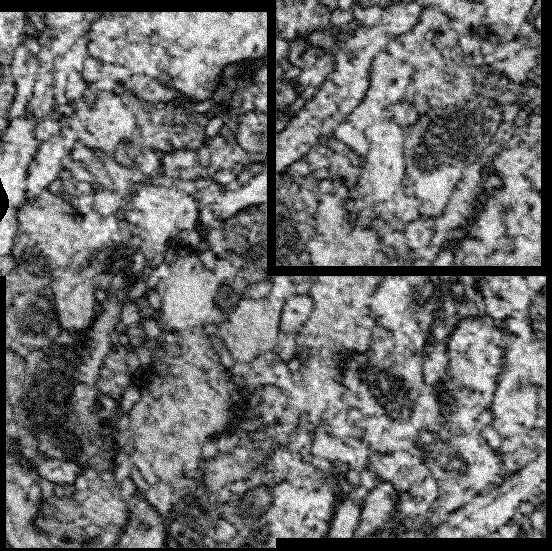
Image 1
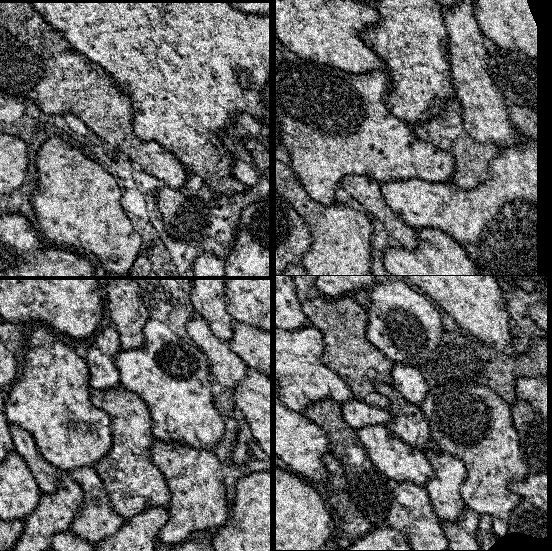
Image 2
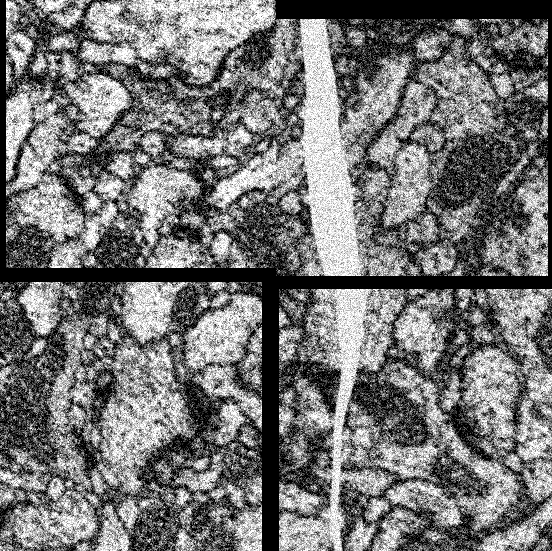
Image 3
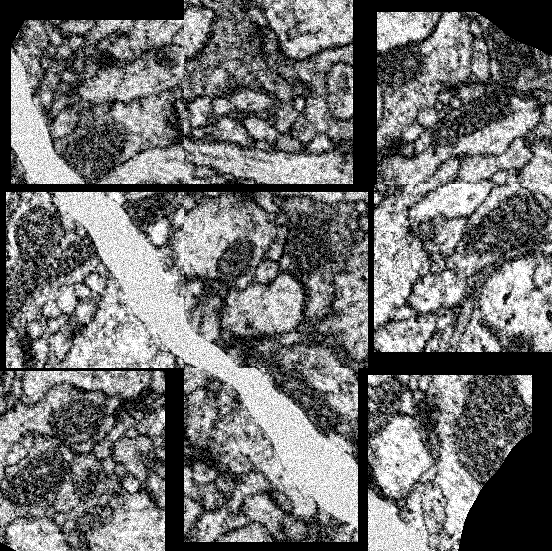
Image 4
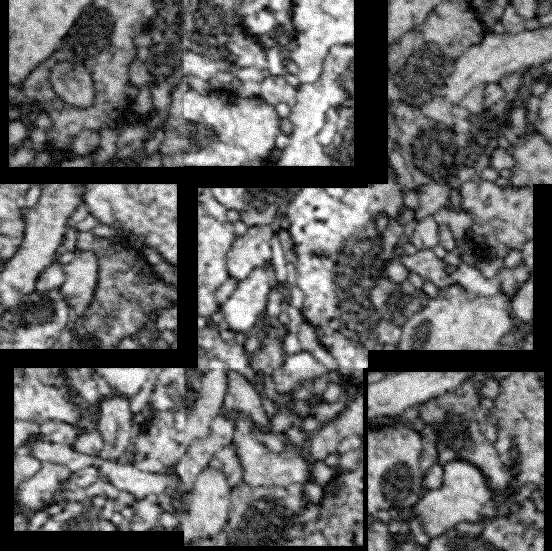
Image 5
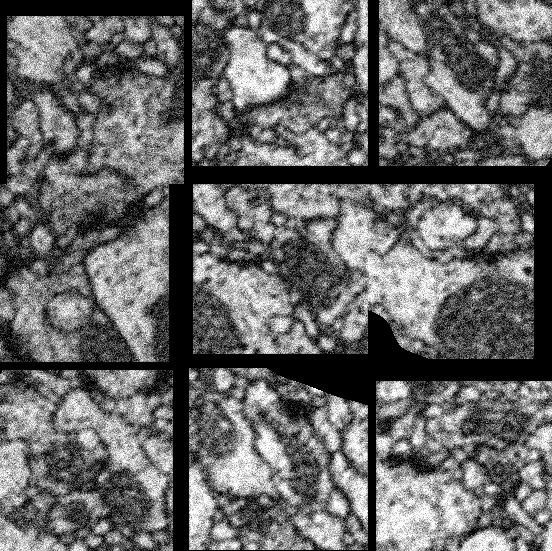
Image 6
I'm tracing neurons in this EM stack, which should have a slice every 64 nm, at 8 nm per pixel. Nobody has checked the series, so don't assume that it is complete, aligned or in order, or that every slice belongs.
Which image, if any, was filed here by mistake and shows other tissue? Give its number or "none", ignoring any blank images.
2

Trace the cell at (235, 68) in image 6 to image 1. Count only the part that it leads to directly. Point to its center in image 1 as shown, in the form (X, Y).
(256, 325)

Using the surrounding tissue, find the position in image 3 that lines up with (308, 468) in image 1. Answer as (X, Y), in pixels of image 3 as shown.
(313, 496)

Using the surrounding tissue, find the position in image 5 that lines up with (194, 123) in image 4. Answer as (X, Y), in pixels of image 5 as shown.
(525, 13)

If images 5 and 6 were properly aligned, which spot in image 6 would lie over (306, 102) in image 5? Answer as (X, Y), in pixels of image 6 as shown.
(125, 433)

